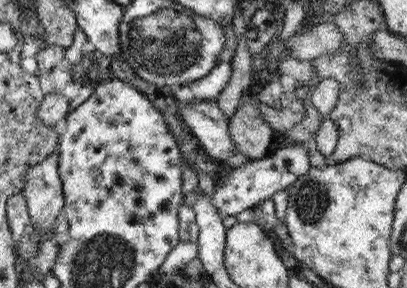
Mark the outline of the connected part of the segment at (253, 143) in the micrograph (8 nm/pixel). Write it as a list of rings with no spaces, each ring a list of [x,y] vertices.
[[[249,94],[240,101],[235,114],[229,119],[229,134],[232,143],[236,146],[236,151],[250,160],[259,160],[269,155],[277,144],[278,136],[278,133],[263,118],[259,107],[256,107],[256,103],[254,94]]]

